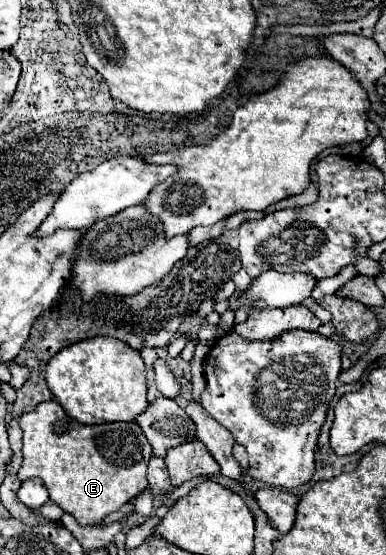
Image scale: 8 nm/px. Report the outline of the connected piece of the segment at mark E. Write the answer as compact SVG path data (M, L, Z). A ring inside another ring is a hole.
M44 401L34 411L20 417L20 427L24 431L22 439L22 467L18 477L22 481L40 477L48 487L50 499L56 501L66 513L74 515L80 525L98 525L108 513L122 509L130 503L142 489L146 489L146 465L152 457L152 447L140 427L134 421L116 421L102 425L82 425L68 417L56 401Z

